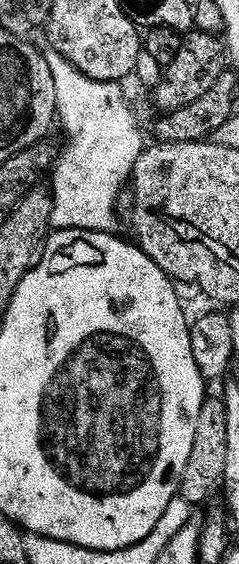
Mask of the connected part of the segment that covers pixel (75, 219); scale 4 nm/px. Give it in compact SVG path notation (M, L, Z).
M53 48L45 51L48 60L48 68L52 68L52 80L56 84L56 108L60 126L66 129L70 137L70 143L64 146L60 157L52 171L54 186L52 193L54 203L52 204L51 227L54 230L104 230L113 231L114 227L114 205L118 197L123 197L128 183L134 173L136 160L140 160L144 149L142 142L142 130L138 127L138 118L126 107L126 98L122 95L122 86L117 82L97 82L84 72L80 72L60 52Z

